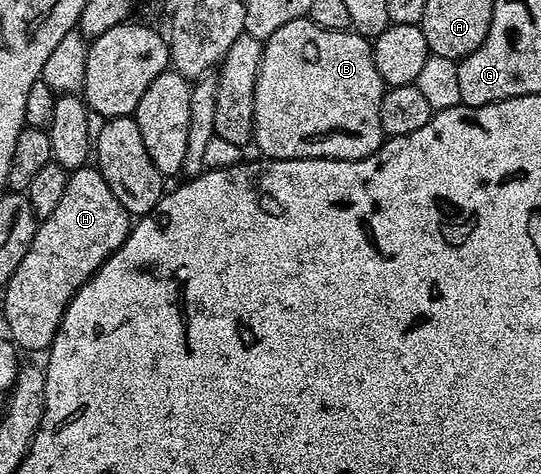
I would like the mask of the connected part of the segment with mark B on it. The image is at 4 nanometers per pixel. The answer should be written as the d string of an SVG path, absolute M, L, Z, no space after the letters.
M306 18L285 22L281 30L277 30L268 40L263 41L263 53L259 63L259 73L255 79L253 94L253 137L254 147L259 147L268 160L364 160L369 154L376 152L384 142L383 127L381 126L381 102L385 85L381 74L377 74L375 59L371 53L372 41L366 36L358 36L350 30L334 32L317 26Z

